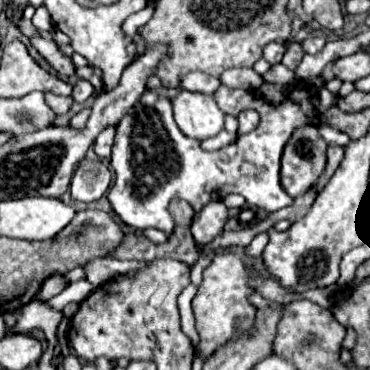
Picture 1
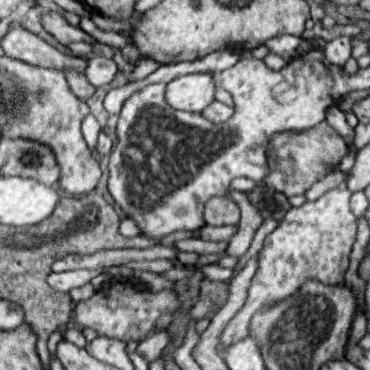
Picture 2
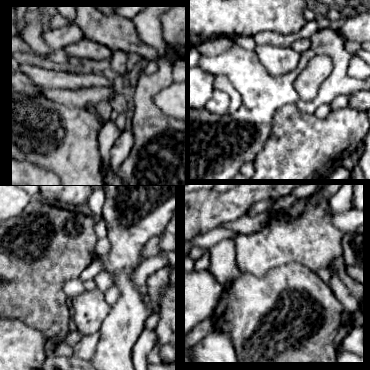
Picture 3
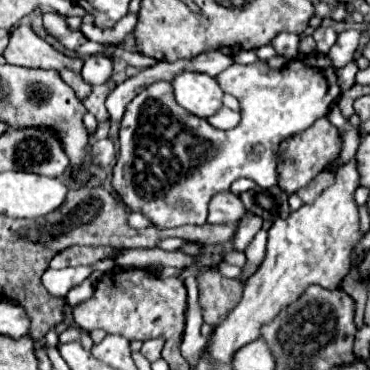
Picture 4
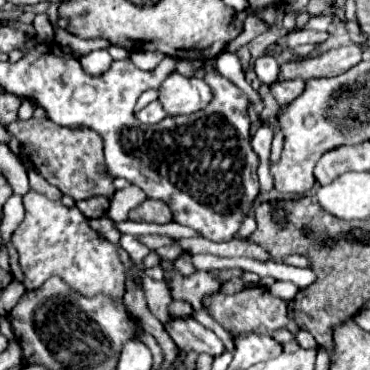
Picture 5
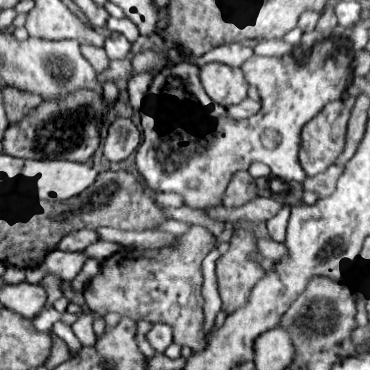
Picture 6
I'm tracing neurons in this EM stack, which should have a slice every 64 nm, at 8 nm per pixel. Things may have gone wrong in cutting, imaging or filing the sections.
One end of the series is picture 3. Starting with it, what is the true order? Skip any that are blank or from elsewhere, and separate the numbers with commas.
3, 5, 2, 4, 6, 1

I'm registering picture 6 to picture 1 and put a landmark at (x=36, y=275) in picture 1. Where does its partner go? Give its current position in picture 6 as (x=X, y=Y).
(x=54, y=228)

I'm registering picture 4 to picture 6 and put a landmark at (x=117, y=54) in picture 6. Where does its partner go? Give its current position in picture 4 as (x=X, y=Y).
(x=96, y=76)

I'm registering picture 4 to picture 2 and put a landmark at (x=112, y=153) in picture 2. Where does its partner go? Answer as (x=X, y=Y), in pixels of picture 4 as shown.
(x=116, y=153)

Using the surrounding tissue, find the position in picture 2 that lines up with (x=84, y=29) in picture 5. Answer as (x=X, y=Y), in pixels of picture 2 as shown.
(x=285, y=30)

